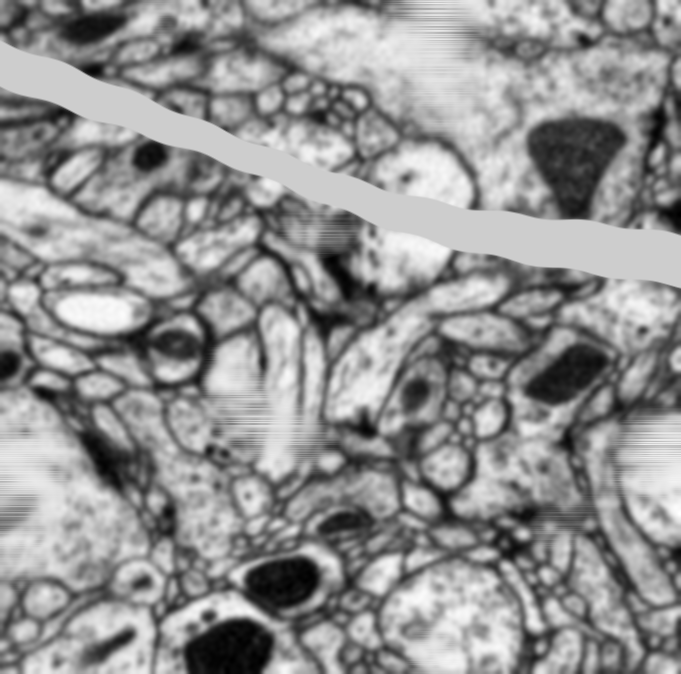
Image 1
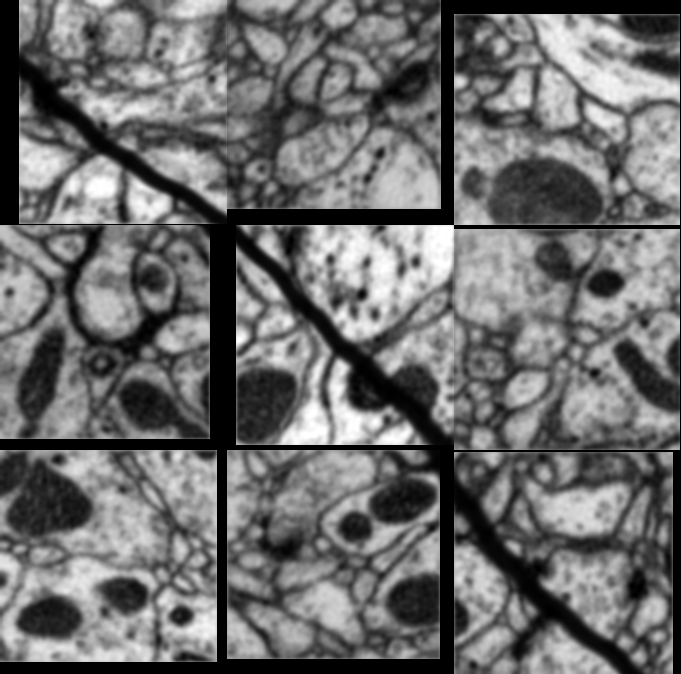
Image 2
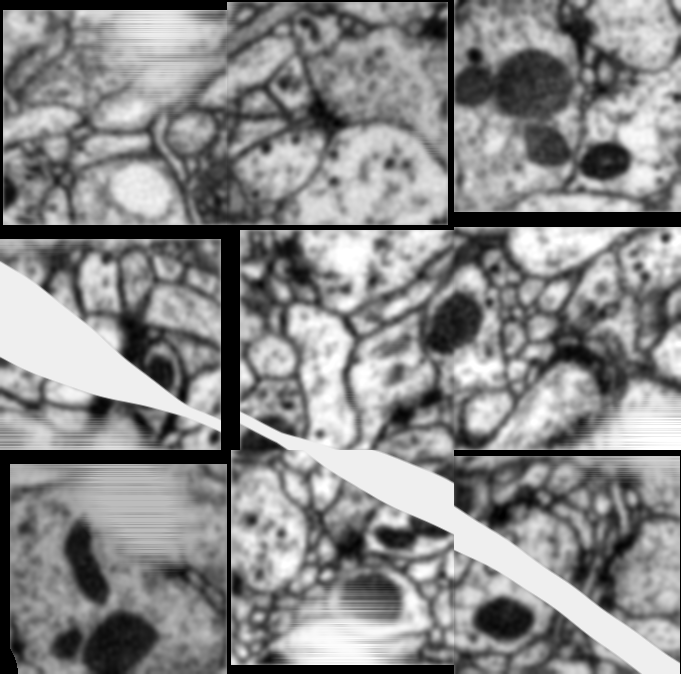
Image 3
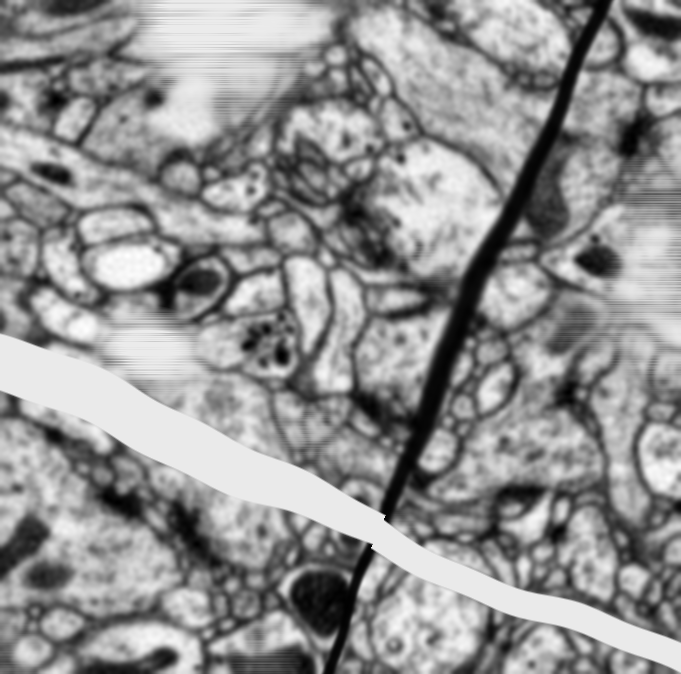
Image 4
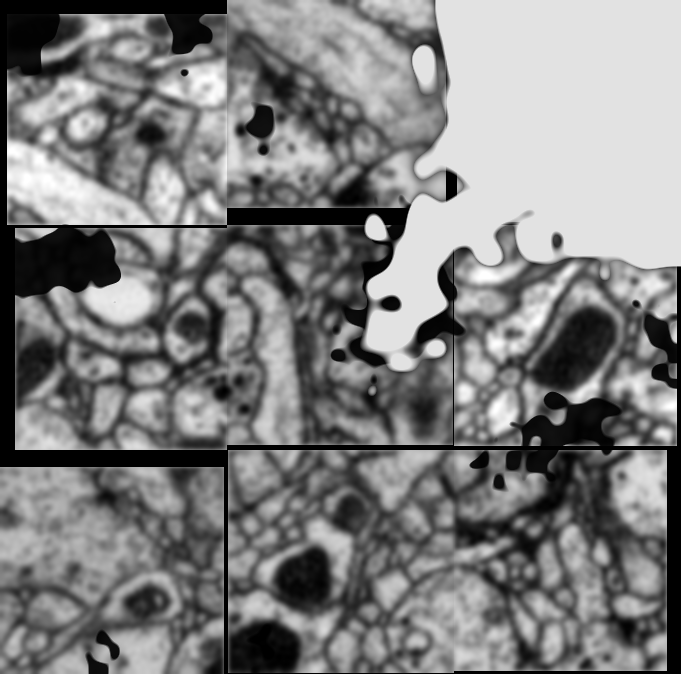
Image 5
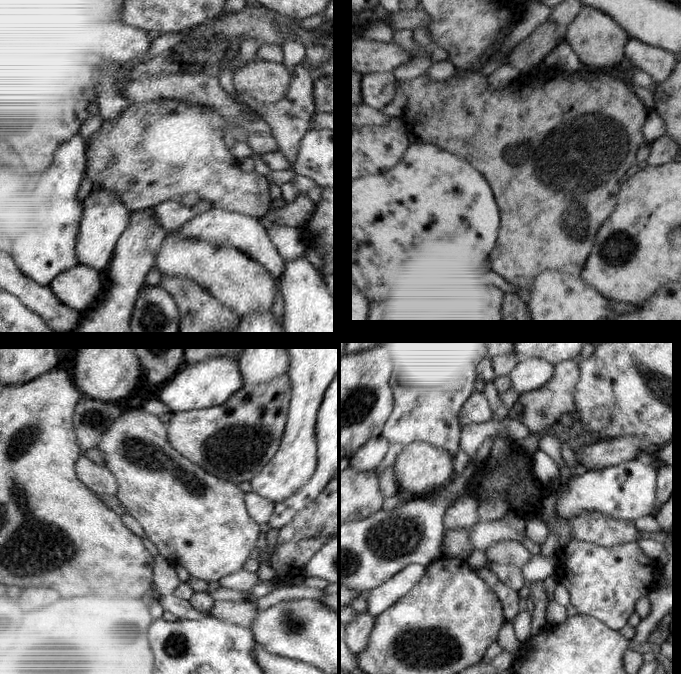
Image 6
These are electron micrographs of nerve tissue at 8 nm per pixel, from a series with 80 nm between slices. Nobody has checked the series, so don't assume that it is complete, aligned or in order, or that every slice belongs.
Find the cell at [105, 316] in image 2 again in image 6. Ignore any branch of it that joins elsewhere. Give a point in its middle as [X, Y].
[108, 372]

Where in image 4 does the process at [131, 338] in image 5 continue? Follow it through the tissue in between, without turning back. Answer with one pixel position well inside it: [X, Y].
[61, 245]

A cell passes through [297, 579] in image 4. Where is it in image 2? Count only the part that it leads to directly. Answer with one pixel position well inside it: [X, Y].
[332, 605]

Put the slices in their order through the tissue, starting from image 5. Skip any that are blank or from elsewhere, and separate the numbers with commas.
5, 1, 4, 3, 6, 2

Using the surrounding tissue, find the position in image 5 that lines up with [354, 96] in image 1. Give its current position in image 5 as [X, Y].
[349, 102]

